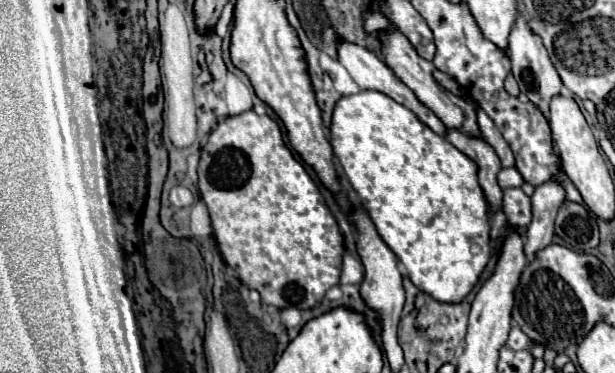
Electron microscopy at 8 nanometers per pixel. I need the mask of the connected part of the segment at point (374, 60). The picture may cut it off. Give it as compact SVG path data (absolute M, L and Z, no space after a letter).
M340 41L340 43L338 43L338 59L340 59L340 63L348 69L348 73L354 77L354 81L358 83L360 89L372 89L372 91L386 93L386 95L390 95L394 101L398 101L400 105L404 105L404 107L408 107L410 111L414 111L416 117L418 117L422 123L426 123L432 131L436 131L438 135L448 133L448 127L432 113L432 109L428 109L424 103L420 103L418 97L412 93L412 89L408 89L408 85L404 85L404 83L392 73L392 69L388 69L388 65L386 65L384 61L380 61L374 53L370 53L368 49L364 49L364 47L360 47L360 45L354 45L354 43L348 43L348 41Z

